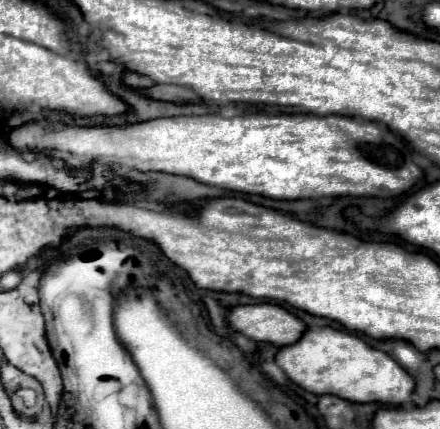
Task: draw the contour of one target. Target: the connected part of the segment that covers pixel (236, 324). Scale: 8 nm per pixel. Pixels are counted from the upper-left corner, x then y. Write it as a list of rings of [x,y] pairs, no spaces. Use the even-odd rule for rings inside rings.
[[[271,303],[231,307],[225,323],[231,331],[277,347],[293,345],[305,331],[305,325],[295,315]]]

